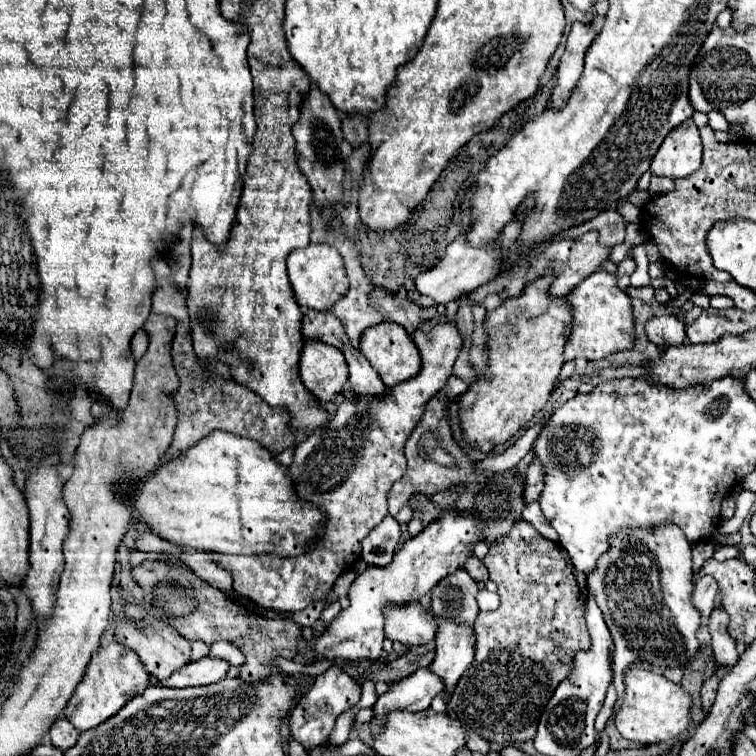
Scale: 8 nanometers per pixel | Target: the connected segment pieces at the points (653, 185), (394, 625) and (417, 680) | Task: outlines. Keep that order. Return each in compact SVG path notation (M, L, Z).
M652 176L650 180L649 192L652 195L661 195L670 192L675 188L672 179L667 177Z
M419 602L407 606L385 606L385 636L393 642L403 644L425 644L435 638L433 616Z
M419 668L411 676L395 682L389 692L379 696L377 704L373 706L375 712L373 722L383 724L385 714L395 708L411 710L411 712L427 710L431 700L441 692L445 692L443 680L437 674L433 674L429 668Z

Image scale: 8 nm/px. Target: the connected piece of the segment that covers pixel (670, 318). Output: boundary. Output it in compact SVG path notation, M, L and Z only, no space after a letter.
M663 314L645 324L645 334L657 346L675 346L685 342L685 324L673 314Z

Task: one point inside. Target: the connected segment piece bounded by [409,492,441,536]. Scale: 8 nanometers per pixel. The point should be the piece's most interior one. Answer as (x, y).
(423, 511)

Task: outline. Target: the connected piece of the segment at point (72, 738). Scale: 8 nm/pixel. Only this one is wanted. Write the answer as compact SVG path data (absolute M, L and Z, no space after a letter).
M65 718L55 720L53 726L51 726L51 732L49 732L51 744L53 744L55 748L63 750L63 752L77 742L77 736L79 736L79 730L77 730L71 722L67 722Z

